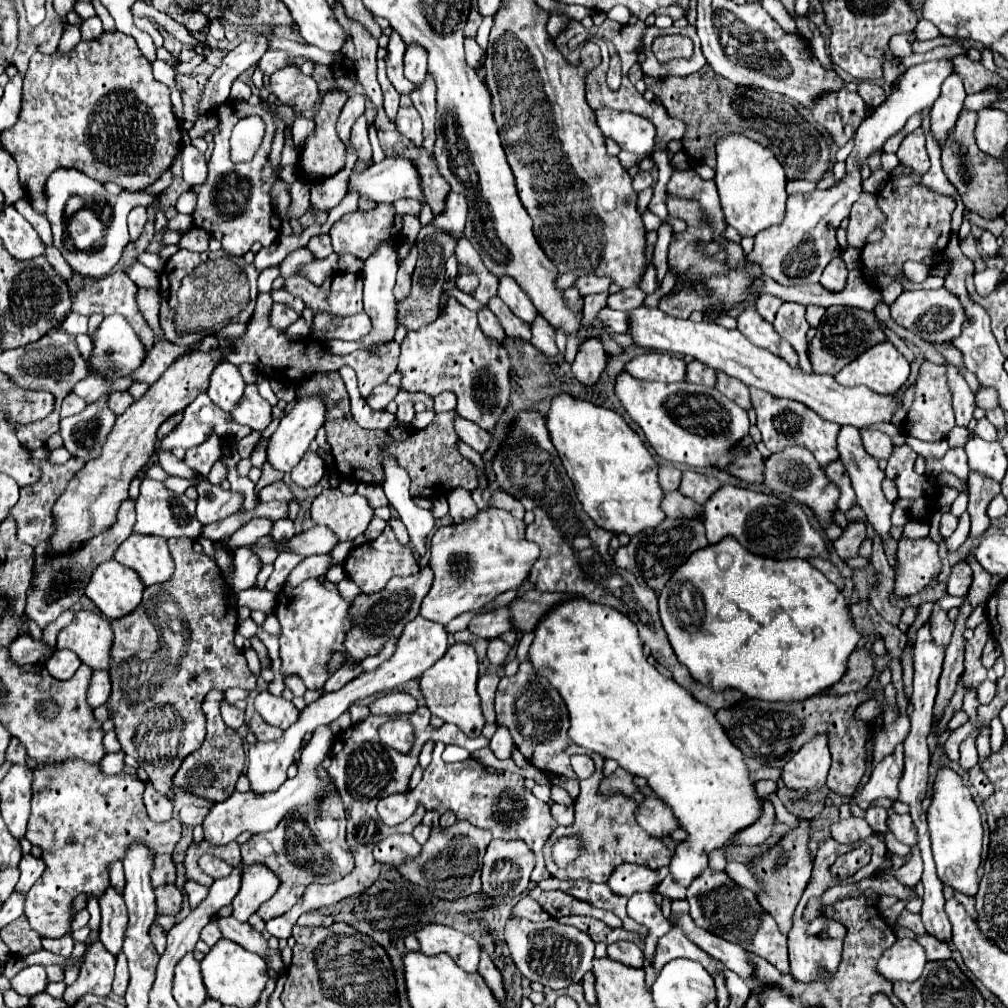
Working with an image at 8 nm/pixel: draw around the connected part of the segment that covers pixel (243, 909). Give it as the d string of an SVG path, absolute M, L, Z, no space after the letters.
M242 864L242 884L232 902L232 916L240 922L246 922L260 904L264 904L278 890L280 880L264 864Z

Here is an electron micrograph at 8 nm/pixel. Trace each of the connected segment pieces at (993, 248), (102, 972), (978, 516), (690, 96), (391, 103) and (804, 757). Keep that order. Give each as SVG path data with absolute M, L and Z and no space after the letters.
M982 232L982 236L978 238L980 242L980 250L984 258L996 258L998 256L998 246L996 246L996 238L992 236L992 232Z
M86 940L84 964L78 972L76 982L66 988L64 1000L68 1004L74 1004L84 994L108 996L114 978L114 964L116 956L110 954L100 940Z
M970 472L968 494L970 494L968 514L970 514L970 520L972 520L968 540L978 540L986 534L986 528L990 524L990 518L986 514L986 506L994 496L1000 494L1000 484L990 480L990 478L984 478L976 472Z
M708 64L702 70L688 76L644 76L644 84L648 90L656 94L656 98L662 102L662 106L668 110L672 118L680 118L686 124L686 136L682 138L684 152L700 164L708 164L710 168L714 168L716 138L722 134L738 132L770 148L784 166L788 180L818 182L828 170L828 144L822 140L816 128L794 110L792 104L774 100L770 94L762 90L732 84L730 80L718 76Z
M378 58L378 82L380 82L382 92L384 92L384 110L386 110L388 118L394 120L394 116L396 116L396 112L398 112L400 94L394 90L394 86L392 86L390 80L386 78L386 64L384 64L384 58Z
M814 736L806 742L782 768L782 780L788 788L814 792L826 784L826 774L830 770L830 750L826 736Z

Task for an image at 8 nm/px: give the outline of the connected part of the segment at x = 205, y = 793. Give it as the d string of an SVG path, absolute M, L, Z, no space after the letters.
M212 690L206 696L206 700L202 704L202 710L204 710L206 720L208 720L206 740L198 750L194 750L190 756L186 756L186 760L182 762L182 766L178 768L178 772L172 778L172 784L176 788L184 788L194 796L206 798L212 802L226 800L234 792L236 780L244 772L244 760L246 760L242 738L236 734L236 730L226 728L222 716L220 716L220 702L222 702L220 690Z

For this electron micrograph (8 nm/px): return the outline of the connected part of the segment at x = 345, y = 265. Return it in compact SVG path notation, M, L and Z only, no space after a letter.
M344 254L339 256L338 265L341 272L353 273L361 271L364 262L353 255Z

